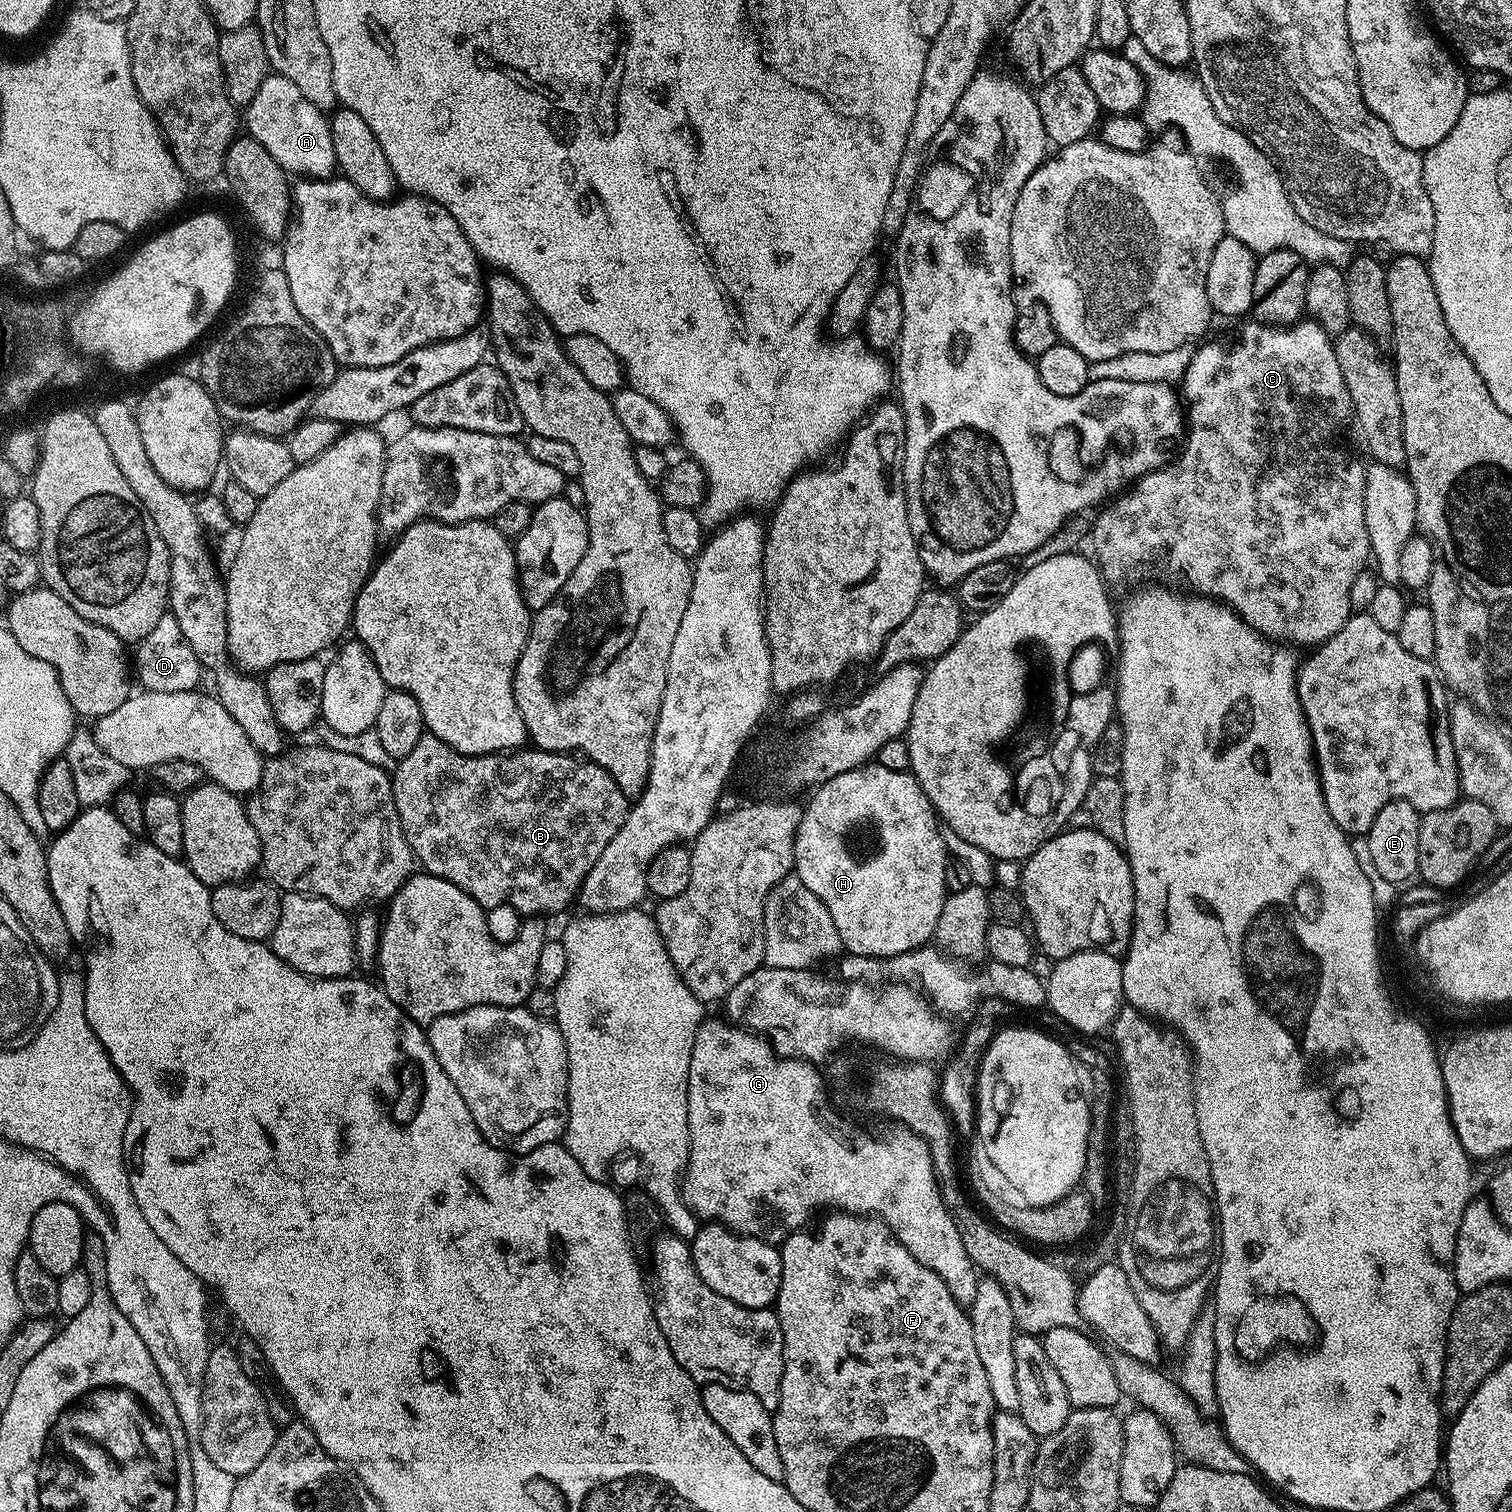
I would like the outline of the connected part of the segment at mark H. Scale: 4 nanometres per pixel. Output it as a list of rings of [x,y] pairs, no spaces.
[[[869,762],[859,768],[850,770],[846,774],[838,774],[834,778],[830,778],[813,792],[816,793],[809,798],[808,805],[806,803],[803,805],[800,825],[796,831],[796,841],[792,851],[794,875],[803,882],[806,890],[810,890],[810,894],[819,898],[822,906],[826,906],[830,918],[834,918],[834,930],[838,930],[841,949],[853,956],[887,958],[900,956],[903,952],[912,952],[915,948],[925,947],[936,935],[938,914],[942,914],[944,899],[949,894],[946,886],[946,870],[950,863],[950,853],[948,847],[944,844],[944,832],[938,823],[936,809],[926,798],[922,786],[916,781],[915,776],[912,775],[911,771],[886,770],[886,766]]]

